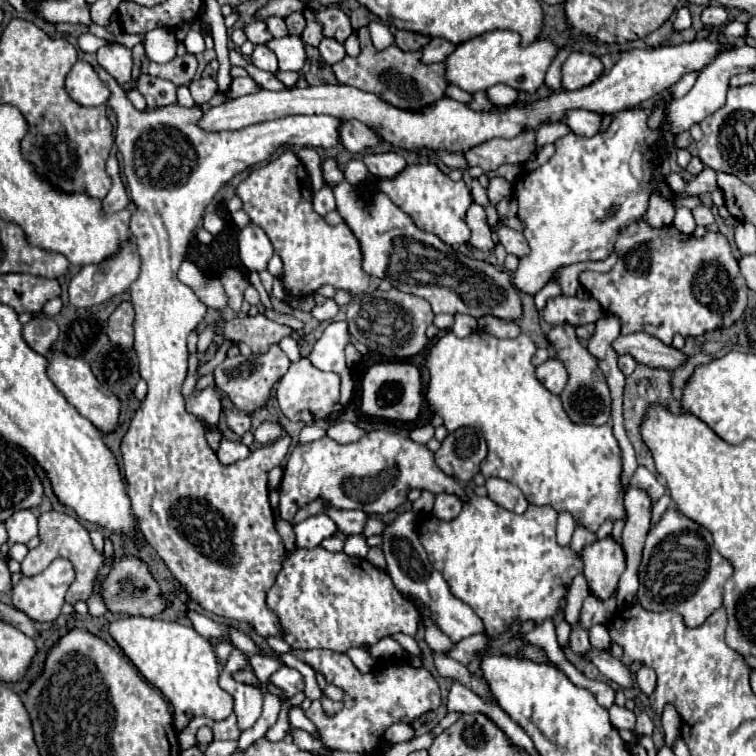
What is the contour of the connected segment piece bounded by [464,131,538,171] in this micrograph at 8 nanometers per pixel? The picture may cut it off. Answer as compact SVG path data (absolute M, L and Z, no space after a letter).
M524 131L514 139L490 139L472 151L468 151L464 157L468 159L468 165L482 167L484 171L496 169L504 163L522 165L526 163L534 153L538 151L536 135L532 131Z

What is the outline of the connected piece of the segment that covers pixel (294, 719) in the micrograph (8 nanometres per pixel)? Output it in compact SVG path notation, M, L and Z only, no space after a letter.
M294 707L292 711L288 711L288 721L290 721L290 727L300 727L304 731L312 731L312 735L316 735L316 739L320 739L320 733L316 731L316 725L304 715L304 711L300 707Z

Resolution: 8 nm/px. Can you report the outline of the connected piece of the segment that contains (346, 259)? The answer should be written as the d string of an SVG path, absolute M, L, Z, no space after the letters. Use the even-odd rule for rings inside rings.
M284 151L264 167L254 169L236 187L236 195L242 199L242 209L252 223L266 231L274 251L280 255L284 263L280 281L290 295L306 297L324 285L350 285L350 291L356 295L368 289L370 277L362 269L358 239L346 223L332 227L314 211L310 175L294 151Z

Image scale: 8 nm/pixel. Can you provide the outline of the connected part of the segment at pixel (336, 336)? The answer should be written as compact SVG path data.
M332 321L322 337L316 341L310 361L314 367L322 371L332 371L338 373L341 381L340 404L346 406L353 396L353 381L350 375L350 369L344 361L344 349L350 343L350 331L346 321Z

